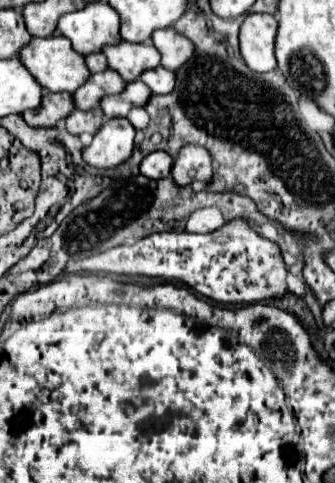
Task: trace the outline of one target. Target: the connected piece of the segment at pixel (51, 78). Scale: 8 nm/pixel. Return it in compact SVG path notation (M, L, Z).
M65 36L33 38L31 44L21 50L21 62L37 78L37 82L49 92L69 92L69 94L73 94L91 76L91 72L85 66L85 56L75 52Z

